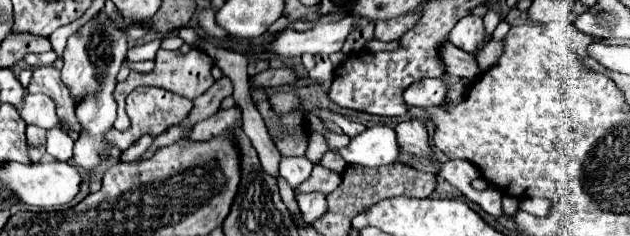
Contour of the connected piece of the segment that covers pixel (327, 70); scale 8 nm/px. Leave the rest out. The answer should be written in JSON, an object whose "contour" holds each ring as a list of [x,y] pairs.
{"contour":[[[317,54],[315,59],[316,65],[308,72],[309,77],[317,81],[325,89],[327,94],[329,94],[333,81],[334,66],[331,63],[329,57],[324,54]]]}

